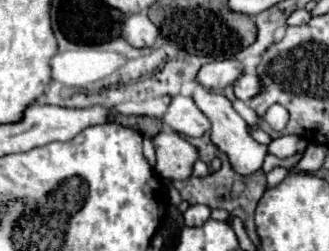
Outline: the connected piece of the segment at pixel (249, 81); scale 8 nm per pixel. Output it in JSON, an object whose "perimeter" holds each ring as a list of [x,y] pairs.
{"perimeter":[[[246,73],[242,75],[236,83],[234,83],[234,93],[238,99],[242,101],[250,101],[252,97],[256,97],[260,93],[260,77],[256,73]]]}

